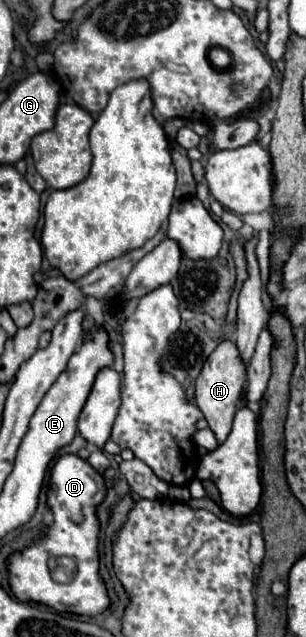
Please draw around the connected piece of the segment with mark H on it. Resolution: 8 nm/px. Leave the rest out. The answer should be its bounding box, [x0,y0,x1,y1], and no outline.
[196,341,246,445]

